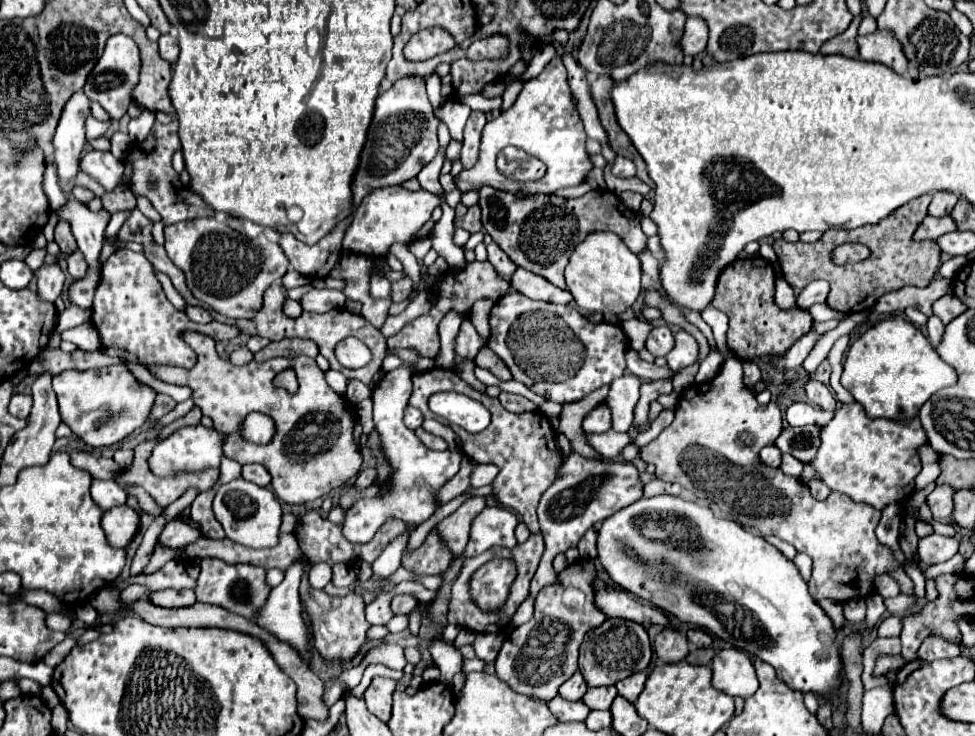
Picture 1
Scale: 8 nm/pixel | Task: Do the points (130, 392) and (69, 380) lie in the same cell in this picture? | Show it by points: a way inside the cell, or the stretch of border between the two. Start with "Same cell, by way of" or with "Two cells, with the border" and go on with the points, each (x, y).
Same cell, by way of (99, 396)

